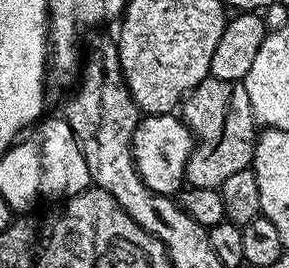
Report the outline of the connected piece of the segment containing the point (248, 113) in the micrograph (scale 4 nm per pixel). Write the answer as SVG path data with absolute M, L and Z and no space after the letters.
M207 77L196 85L196 89L186 96L180 107L180 115L190 132L194 135L194 148L188 157L185 182L191 187L221 188L227 177L232 173L240 173L240 169L251 166L254 161L254 141L256 138L256 120L252 101L248 101L248 89L245 82L220 81Z

